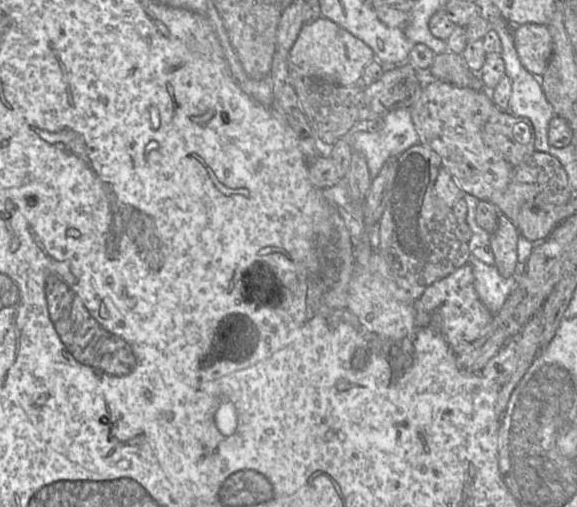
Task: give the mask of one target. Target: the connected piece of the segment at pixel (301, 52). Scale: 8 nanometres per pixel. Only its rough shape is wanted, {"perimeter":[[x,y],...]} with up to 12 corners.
{"perimeter":[[323,16],[305,23],[289,62],[310,76],[361,85],[367,44]]}

